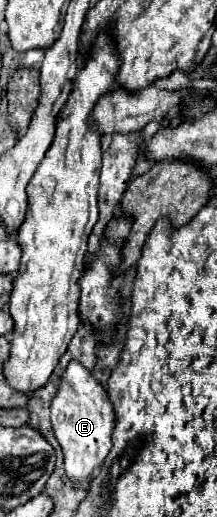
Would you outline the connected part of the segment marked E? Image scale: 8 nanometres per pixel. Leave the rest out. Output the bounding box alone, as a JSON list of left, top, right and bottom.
[50,360,114,480]

